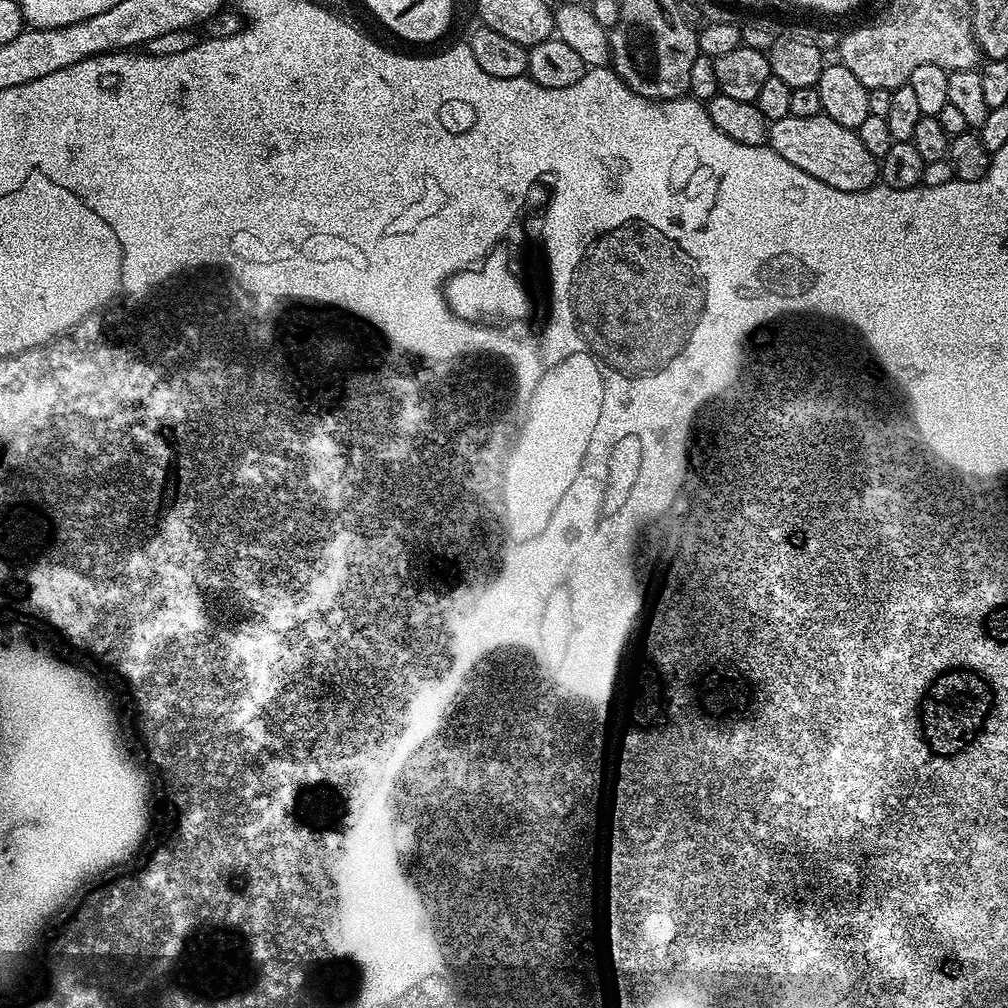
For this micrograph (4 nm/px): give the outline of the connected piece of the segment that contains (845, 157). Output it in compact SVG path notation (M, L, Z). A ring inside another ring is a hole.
M823 114L808 118L790 115L771 121L767 147L772 148L774 154L786 158L786 162L798 166L798 170L806 170L810 178L818 178L818 182L834 186L834 190L861 192L873 187L880 175L877 157L872 156L866 146L862 146L859 135L851 128L838 126L838 122Z

